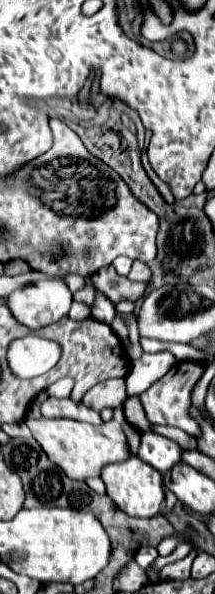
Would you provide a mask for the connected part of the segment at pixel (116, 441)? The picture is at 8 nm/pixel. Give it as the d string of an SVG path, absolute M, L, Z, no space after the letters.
M121 407L115 409L115 415L109 423L103 423L99 427L81 423L81 421L73 421L73 419L45 419L45 417L27 419L25 423L31 429L33 437L39 441L39 445L43 447L43 451L49 455L49 459L53 463L57 463L67 473L67 477L71 477L75 481L99 477L105 465L119 463L119 461L131 457L127 435L123 431L125 415L123 415Z

